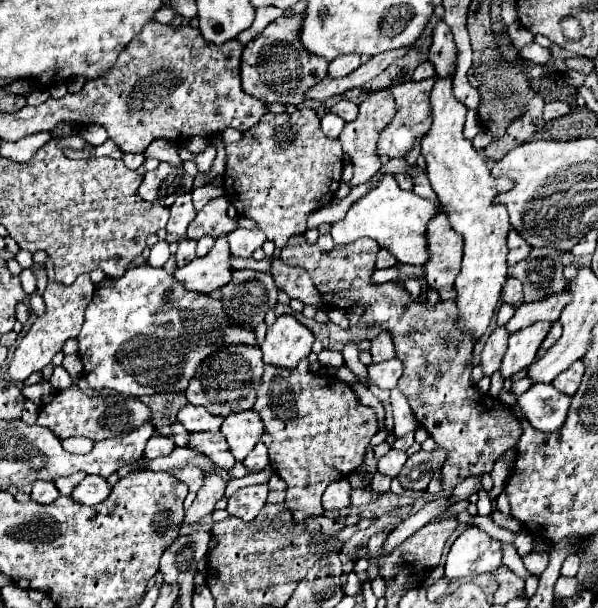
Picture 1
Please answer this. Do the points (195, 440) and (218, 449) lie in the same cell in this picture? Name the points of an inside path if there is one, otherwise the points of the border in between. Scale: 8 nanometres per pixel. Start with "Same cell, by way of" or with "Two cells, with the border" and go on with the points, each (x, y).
Same cell, by way of (207, 445)

